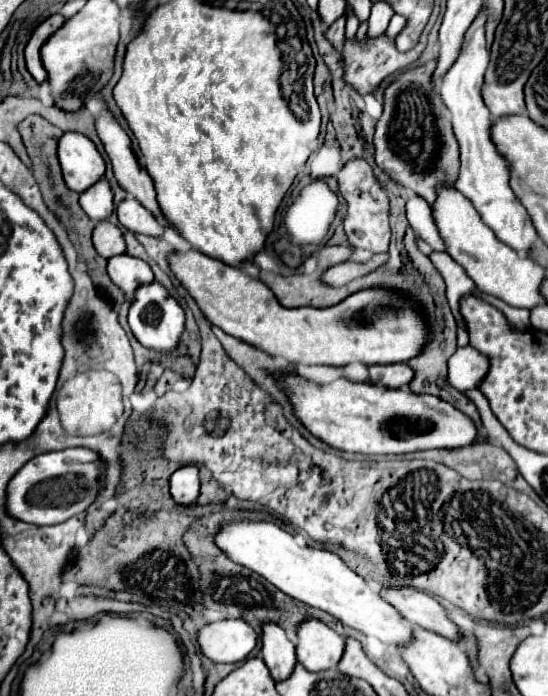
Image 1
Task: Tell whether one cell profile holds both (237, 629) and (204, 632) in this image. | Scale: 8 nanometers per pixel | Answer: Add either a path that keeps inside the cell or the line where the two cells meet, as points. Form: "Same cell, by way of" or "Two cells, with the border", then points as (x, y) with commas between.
Same cell, by way of (221, 632)

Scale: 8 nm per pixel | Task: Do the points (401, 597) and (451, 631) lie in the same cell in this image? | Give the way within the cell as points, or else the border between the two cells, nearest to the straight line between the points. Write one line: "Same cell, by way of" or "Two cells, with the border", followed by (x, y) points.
Same cell, by way of (425, 608)

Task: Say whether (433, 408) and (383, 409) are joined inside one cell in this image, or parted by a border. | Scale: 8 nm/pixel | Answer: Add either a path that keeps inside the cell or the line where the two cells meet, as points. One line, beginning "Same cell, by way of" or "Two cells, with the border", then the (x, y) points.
Same cell, by way of (409, 412)

